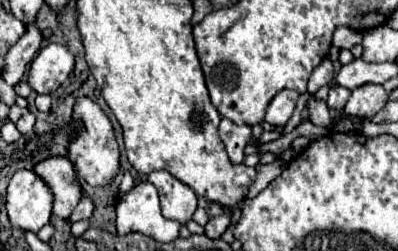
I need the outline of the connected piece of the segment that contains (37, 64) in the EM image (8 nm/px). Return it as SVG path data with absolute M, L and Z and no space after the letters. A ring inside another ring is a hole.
M46 45L38 51L38 55L32 59L30 69L28 69L28 85L32 91L36 93L52 93L54 87L62 85L66 81L66 77L72 73L74 69L74 55L64 47L64 45Z

